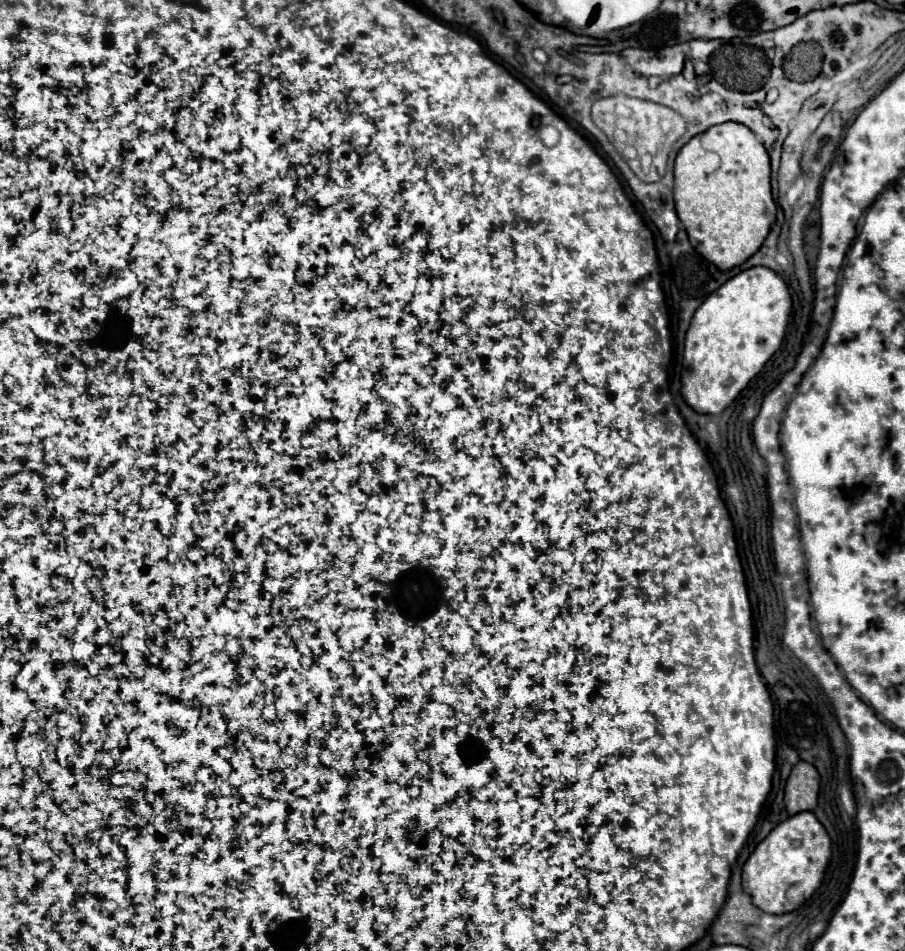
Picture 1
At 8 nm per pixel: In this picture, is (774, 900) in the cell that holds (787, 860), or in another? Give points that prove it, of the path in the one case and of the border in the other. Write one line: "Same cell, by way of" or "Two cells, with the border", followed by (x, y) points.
Same cell, by way of (778, 881)

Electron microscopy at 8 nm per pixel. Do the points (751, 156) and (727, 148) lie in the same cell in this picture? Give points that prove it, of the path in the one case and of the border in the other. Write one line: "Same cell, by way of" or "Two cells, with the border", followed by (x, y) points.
Same cell, by way of (739, 156)

